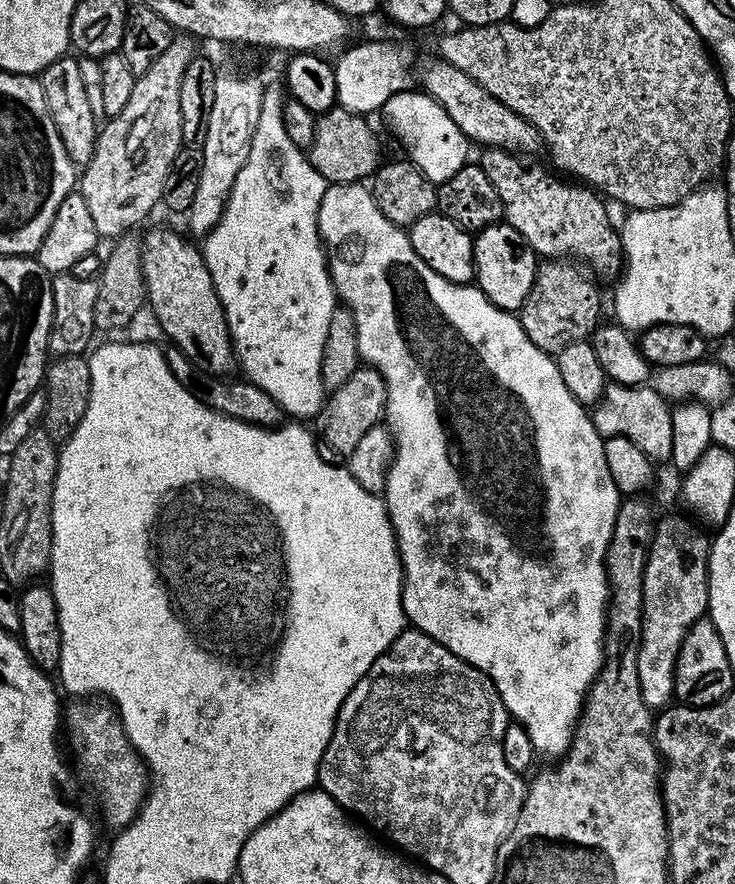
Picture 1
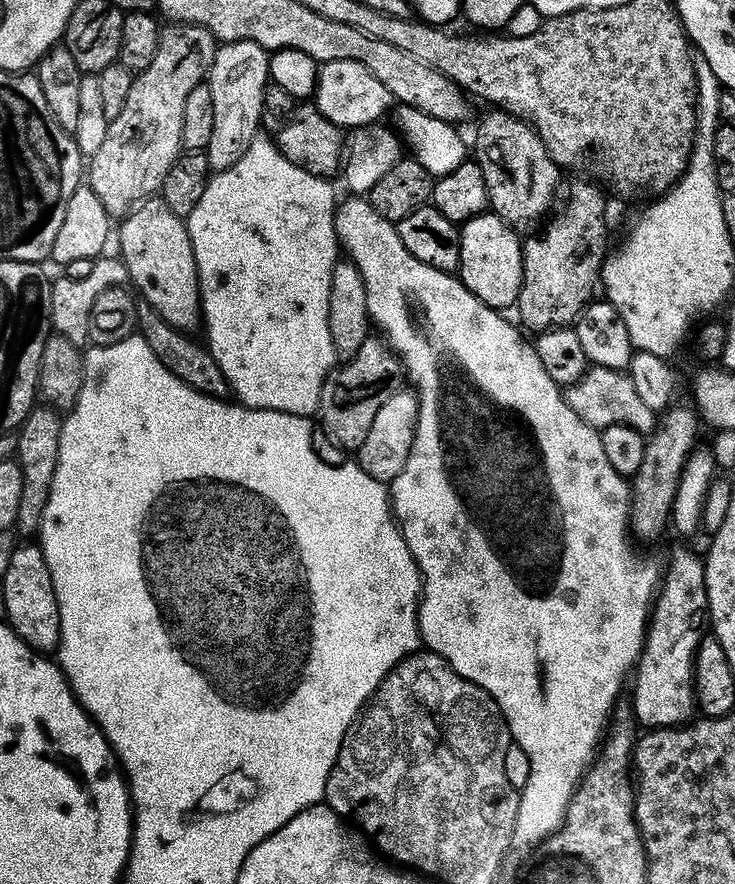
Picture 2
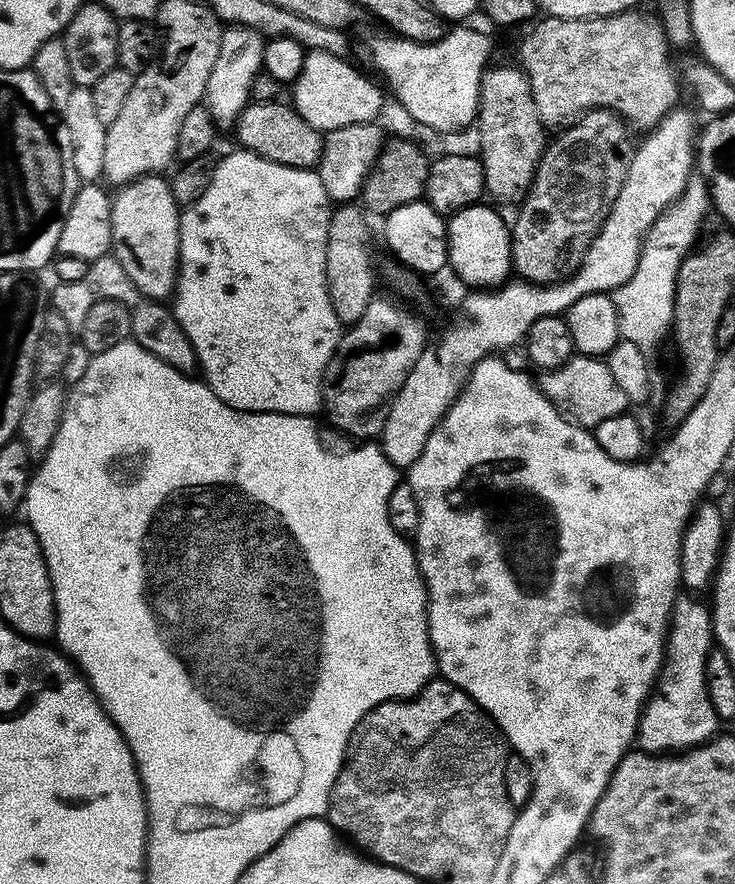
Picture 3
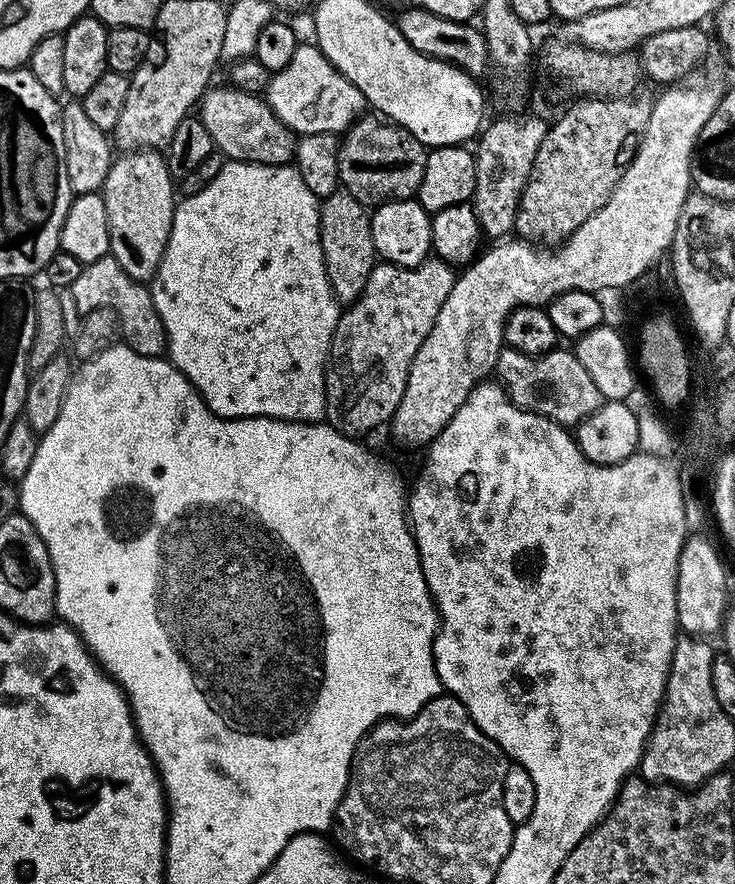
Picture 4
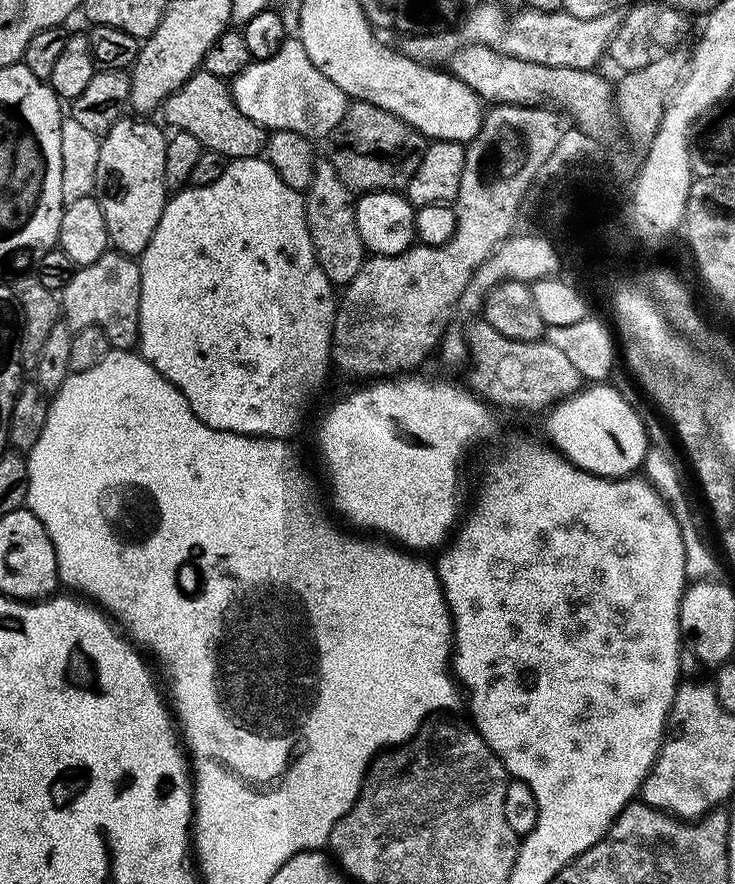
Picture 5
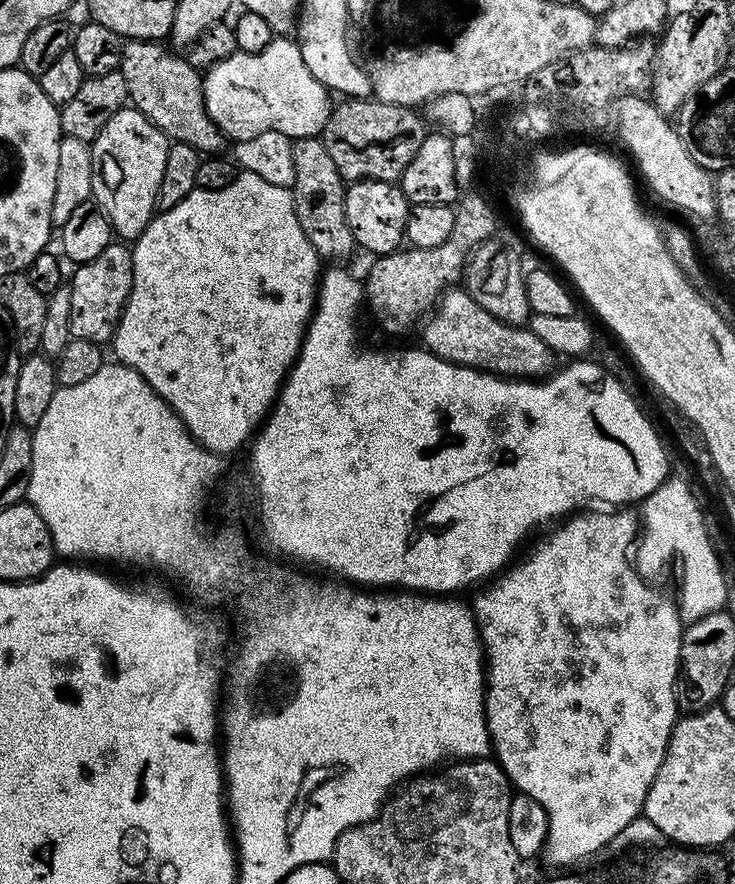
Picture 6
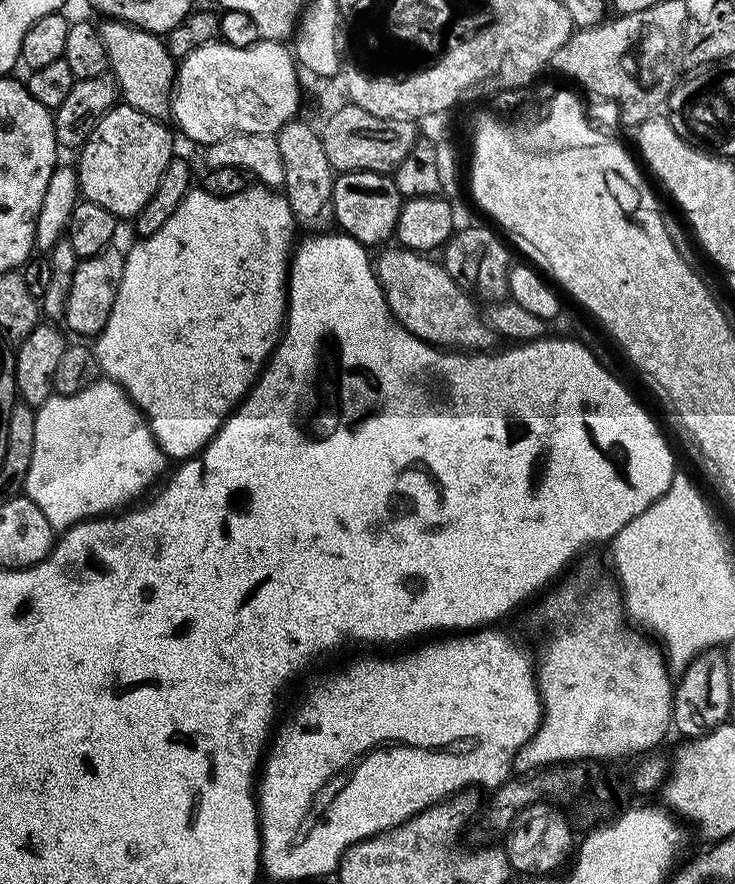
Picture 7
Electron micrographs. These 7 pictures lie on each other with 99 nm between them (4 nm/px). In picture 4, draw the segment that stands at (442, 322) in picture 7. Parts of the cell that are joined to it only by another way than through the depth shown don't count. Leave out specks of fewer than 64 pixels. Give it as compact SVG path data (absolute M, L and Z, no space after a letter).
M563 346L541 356L522 354L510 347L500 349L495 375L509 398L527 412L539 412L548 420L565 426L581 424L587 416L594 414L605 403L594 378L586 374L586 366L578 362L575 351L568 352Z

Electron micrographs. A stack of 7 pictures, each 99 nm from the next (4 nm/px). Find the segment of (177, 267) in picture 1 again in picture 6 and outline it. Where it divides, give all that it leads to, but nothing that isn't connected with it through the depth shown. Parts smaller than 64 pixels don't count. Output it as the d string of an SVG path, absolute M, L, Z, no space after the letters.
M131 106L120 108L91 141L92 199L104 211L112 223L113 233L121 241L135 242L158 211L156 195L158 186L162 186L162 170L166 170L169 143L161 128Z

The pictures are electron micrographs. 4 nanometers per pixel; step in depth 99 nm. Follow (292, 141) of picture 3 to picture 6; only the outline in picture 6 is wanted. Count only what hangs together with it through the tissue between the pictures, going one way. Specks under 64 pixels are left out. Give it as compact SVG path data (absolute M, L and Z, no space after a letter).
M130 40L125 43L124 53L119 71L126 78L126 90L131 107L137 108L144 117L154 126L158 126L168 137L169 141L178 144L189 144L201 154L216 154L223 144L226 144L226 137L219 126L210 118L210 114L204 105L204 77L190 62L183 56L174 56L164 49L165 45L150 40Z

